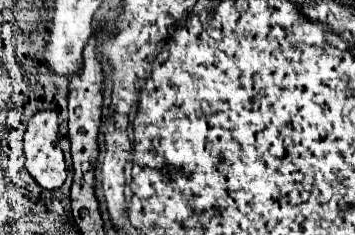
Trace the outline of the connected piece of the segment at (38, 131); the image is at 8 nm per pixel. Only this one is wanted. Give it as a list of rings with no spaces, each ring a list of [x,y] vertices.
[[[54,110],[36,112],[24,134],[26,170],[48,190],[60,188],[66,180],[66,162],[60,148],[60,124]]]

